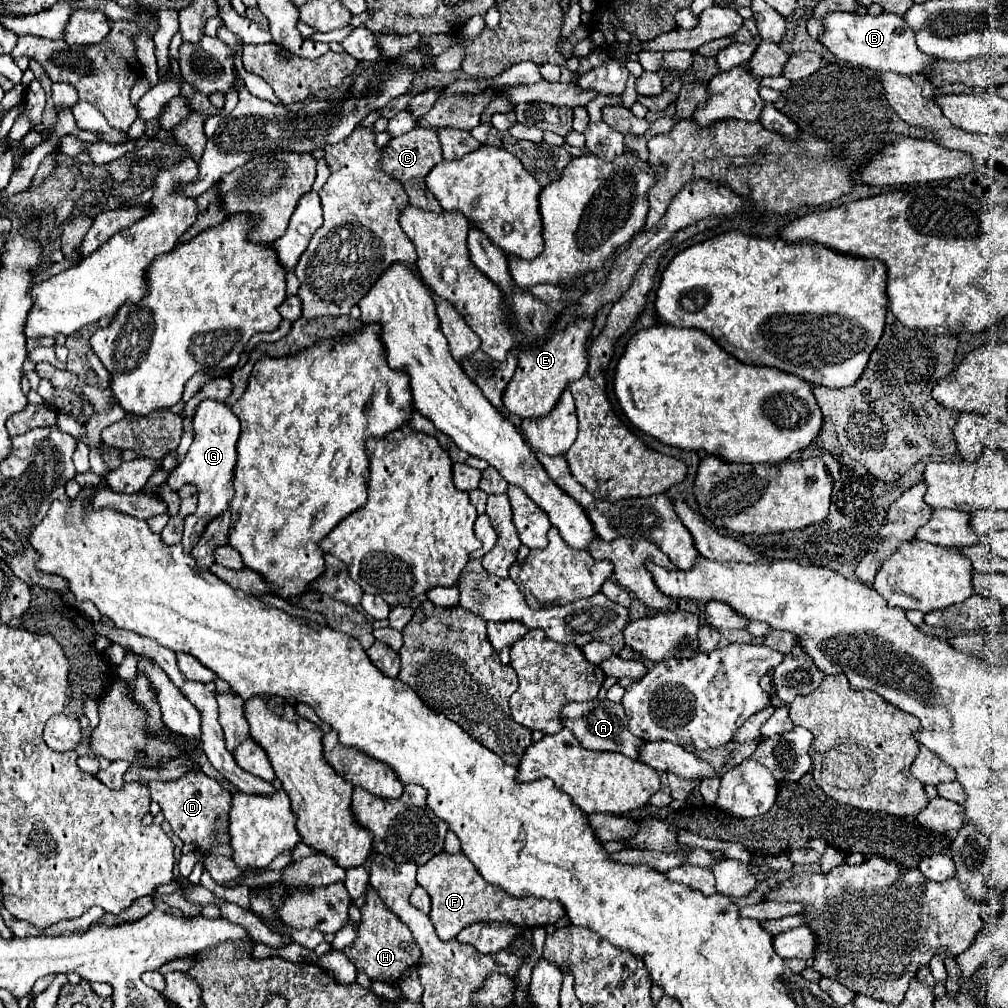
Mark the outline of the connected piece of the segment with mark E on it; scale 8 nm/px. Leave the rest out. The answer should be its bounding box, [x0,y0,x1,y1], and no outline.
[467,226,593,418]

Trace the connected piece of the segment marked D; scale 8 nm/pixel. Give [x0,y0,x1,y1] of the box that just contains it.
[147,772,233,858]

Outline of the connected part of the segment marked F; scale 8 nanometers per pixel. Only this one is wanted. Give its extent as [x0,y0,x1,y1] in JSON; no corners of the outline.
[417,852,565,940]

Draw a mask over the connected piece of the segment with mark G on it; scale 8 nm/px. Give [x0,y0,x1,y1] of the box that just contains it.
[169,400,239,554]

